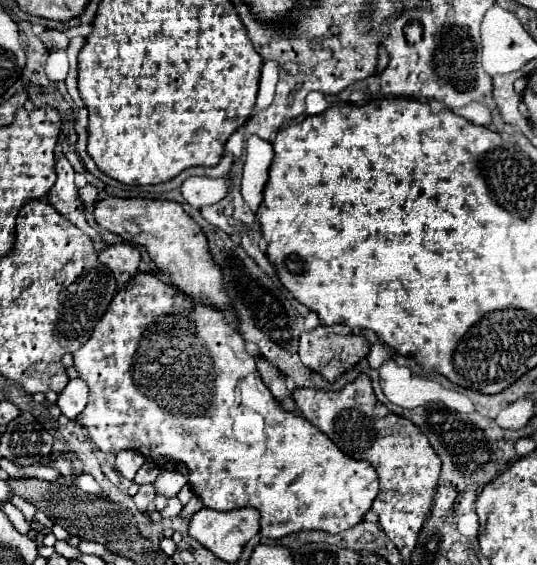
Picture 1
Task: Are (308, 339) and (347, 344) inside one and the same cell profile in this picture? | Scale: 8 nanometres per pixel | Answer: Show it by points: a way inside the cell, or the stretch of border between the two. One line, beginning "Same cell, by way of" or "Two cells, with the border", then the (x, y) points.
Same cell, by way of (327, 342)

